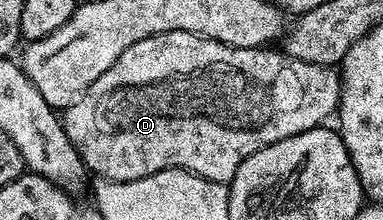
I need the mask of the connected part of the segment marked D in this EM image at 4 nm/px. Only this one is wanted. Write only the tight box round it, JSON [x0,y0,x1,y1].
[61,30,341,184]

